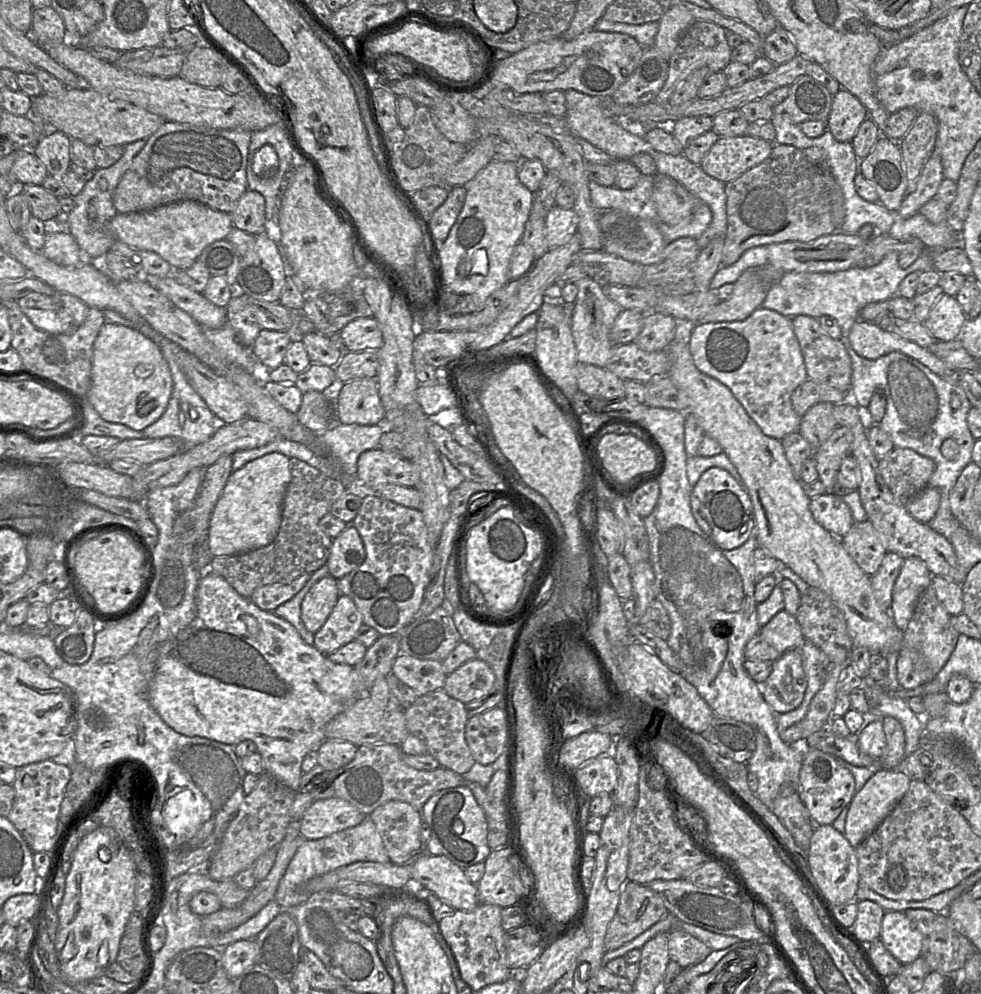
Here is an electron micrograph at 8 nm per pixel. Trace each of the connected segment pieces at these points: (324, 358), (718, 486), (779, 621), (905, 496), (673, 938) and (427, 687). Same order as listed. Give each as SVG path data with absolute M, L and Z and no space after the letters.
M314 331L302 336L301 341L311 363L321 363L326 366L335 367L345 352L340 343L340 335L339 341L334 341Z
M712 467L701 475L692 489L690 504L693 517L700 529L724 550L742 546L755 527L750 495L724 469Z
M785 610L777 613L766 625L760 628L759 634L779 654L791 649L801 649L806 639L796 617Z
M894 447L878 460L878 469L895 500L907 505L927 487L935 462L912 449Z
M675 930L667 934L669 959L682 969L701 963L712 952L703 942L684 931Z
M403 653L395 658L391 673L418 696L443 689L447 676L442 661L422 660Z

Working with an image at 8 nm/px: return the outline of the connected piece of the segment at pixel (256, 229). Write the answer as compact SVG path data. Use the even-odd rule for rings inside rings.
M248 189L230 213L233 226L253 236L265 233L265 199Z

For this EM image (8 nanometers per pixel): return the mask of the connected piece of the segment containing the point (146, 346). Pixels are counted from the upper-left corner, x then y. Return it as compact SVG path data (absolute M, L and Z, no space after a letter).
M106 321L102 325L93 344L91 386L87 399L104 420L143 431L166 410L172 387L171 371L157 343L139 330L122 324Z

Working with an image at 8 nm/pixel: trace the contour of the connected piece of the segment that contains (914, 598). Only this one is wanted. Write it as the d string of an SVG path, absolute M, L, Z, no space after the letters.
M917 557L904 559L895 581L890 614L898 629L907 628L915 606L924 590L931 585L933 575L925 563Z

